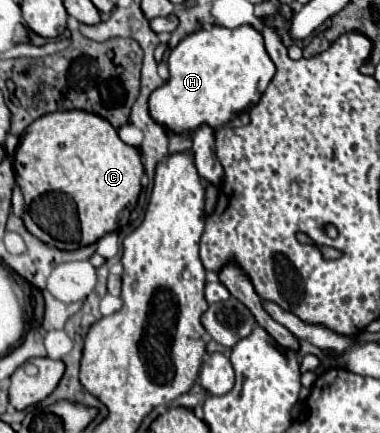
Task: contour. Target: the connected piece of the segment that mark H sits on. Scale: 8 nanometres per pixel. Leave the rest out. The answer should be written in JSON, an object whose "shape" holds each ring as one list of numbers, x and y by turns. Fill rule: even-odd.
{"shape":[[244,24,234,30,222,28,222,26,212,26,210,30,198,30,190,36,186,36,172,52,168,58,168,68,170,68,170,78,160,86,158,90,152,92,148,100,150,116,154,122,158,122,162,128,166,128,172,134,186,134,198,130,198,126,208,124,212,130,232,122,240,112,250,110,256,106,270,84,276,68,270,60,270,56,264,50,264,40,262,34,256,32,252,26]]}

